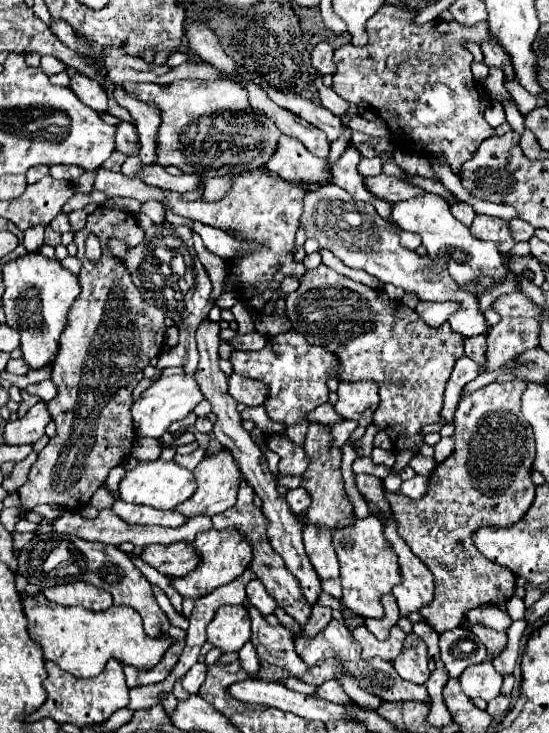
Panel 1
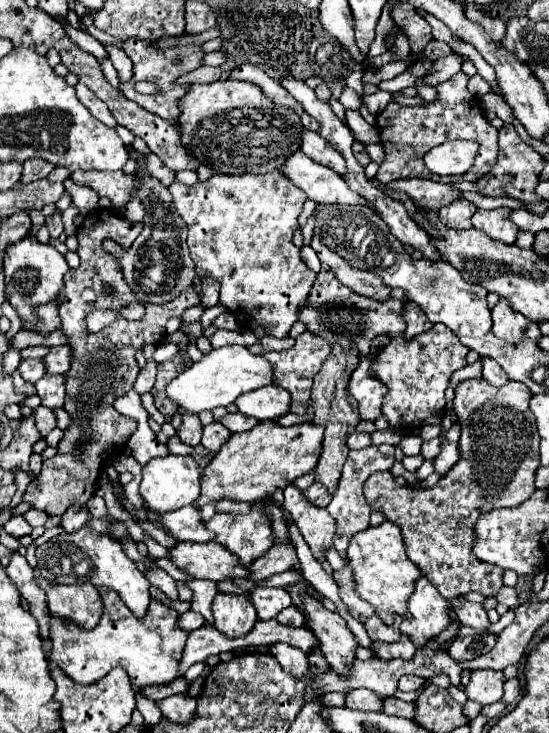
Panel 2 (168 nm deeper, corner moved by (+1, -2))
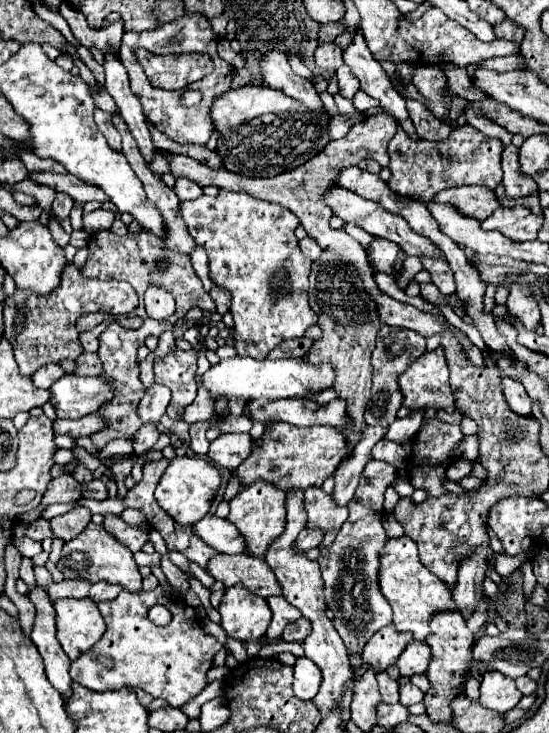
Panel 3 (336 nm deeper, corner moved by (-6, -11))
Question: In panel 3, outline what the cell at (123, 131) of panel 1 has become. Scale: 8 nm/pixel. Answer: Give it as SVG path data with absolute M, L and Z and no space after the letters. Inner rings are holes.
M178 177L178 179L176 179L176 189L174 189L174 191L176 191L176 195L178 195L182 201L198 199L198 197L204 195L204 193L202 193L202 187L200 187L198 183L186 179L186 177Z

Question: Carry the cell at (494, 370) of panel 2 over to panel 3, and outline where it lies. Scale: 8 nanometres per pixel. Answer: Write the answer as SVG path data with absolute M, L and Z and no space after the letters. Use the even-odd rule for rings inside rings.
M502 379L504 383L504 397L510 405L510 409L516 413L516 415L522 415L522 417L532 417L532 403L530 403L530 397L526 395L526 389L522 387L522 383L514 383L512 379Z

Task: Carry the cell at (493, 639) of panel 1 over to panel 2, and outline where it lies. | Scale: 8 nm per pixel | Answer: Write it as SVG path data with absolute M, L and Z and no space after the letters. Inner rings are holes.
M457 598L451 606L455 608L457 618L459 618L461 624L471 626L471 628L475 628L475 630L479 630L479 632L487 632L487 634L489 634L487 628L491 626L491 622L489 622L487 612L483 610L481 604L473 604L473 602L465 602L465 600Z

